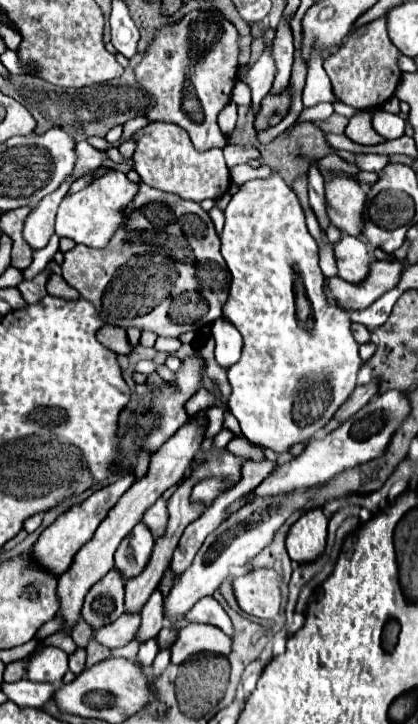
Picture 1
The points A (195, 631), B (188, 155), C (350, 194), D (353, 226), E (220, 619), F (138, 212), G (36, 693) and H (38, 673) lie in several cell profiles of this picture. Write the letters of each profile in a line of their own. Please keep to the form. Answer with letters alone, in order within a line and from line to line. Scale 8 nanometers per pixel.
A
B
C D
E
F
G
H

